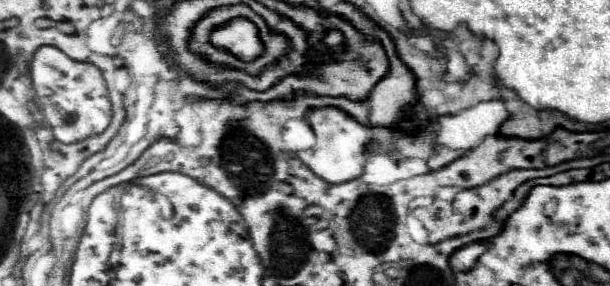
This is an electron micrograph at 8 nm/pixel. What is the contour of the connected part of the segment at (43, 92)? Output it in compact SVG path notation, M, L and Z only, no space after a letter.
M41 46L31 62L31 82L37 102L43 108L45 120L53 130L53 136L63 144L73 144L89 136L101 134L111 122L111 102L107 98L107 86L97 66L87 62L75 62L59 48Z

